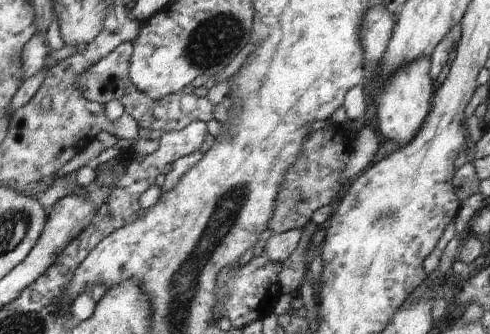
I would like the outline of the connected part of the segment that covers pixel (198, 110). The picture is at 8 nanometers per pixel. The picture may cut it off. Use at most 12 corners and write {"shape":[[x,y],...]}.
{"shape":[[132,42],[78,77],[90,102],[117,100],[138,127],[180,131],[221,118],[208,98],[153,100],[134,87]]}

